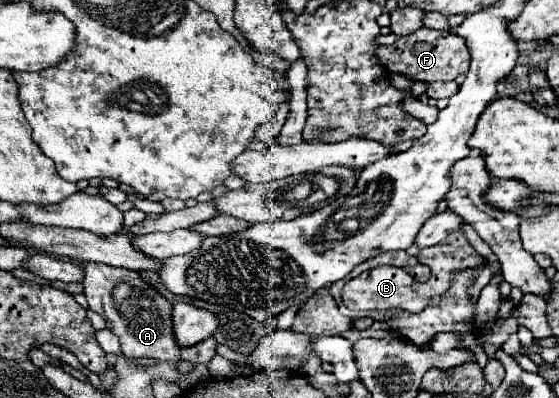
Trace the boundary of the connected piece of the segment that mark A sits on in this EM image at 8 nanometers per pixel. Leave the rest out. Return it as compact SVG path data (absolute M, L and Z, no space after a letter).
M82 263L84 295L88 307L100 313L108 327L122 343L122 355L128 361L156 359L156 361L178 361L180 345L176 343L172 329L172 303L144 281L140 271L110 267L104 263Z

